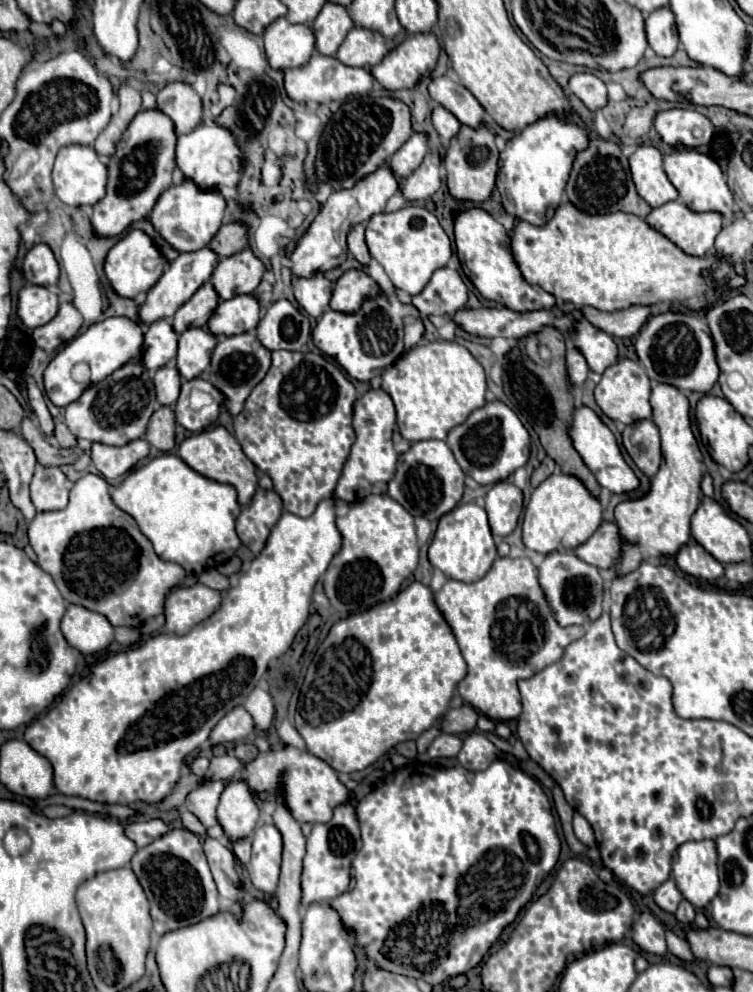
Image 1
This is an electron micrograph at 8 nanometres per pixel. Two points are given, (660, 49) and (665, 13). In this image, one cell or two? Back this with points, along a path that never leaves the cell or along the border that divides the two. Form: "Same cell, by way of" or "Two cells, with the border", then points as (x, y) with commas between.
Same cell, by way of (658, 35)

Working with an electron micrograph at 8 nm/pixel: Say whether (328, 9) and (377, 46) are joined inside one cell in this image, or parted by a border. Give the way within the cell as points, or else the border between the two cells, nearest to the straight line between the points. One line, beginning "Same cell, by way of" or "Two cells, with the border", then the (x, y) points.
Two cells, with the border (335, 56), (340, 44), (346, 39), (348, 32), (355, 27)

